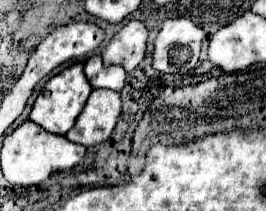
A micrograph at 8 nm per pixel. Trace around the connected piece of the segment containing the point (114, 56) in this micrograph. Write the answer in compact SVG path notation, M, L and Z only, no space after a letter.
M128 21L104 47L104 65L122 65L128 73L134 71L146 55L148 29L140 21Z

